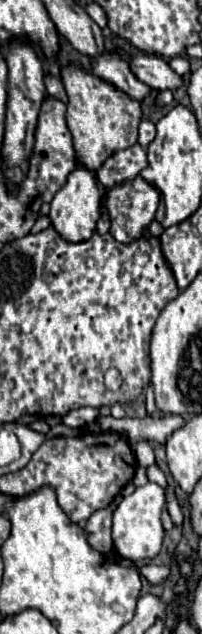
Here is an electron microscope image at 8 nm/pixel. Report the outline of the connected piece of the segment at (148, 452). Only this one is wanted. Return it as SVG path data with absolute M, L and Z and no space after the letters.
M138 443L138 445L132 445L136 457L138 457L138 465L146 467L146 465L152 465L154 463L154 453L152 453L152 447L148 443Z

